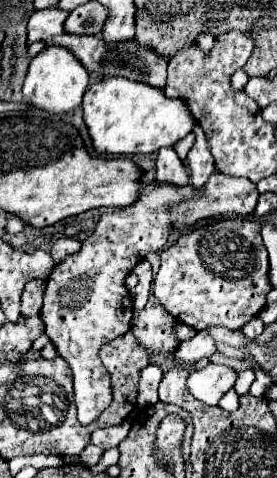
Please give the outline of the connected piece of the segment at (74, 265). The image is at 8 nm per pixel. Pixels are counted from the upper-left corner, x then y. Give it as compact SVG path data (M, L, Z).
M214 169L200 189L192 185L178 187L172 183L148 181L142 185L138 199L132 205L100 215L94 233L82 241L82 249L68 255L66 261L52 269L46 281L40 317L58 355L64 357L72 369L74 401L82 425L94 421L112 401L110 375L102 365L100 349L130 331L134 309L124 277L148 253L160 251L172 229L192 227L208 217L246 217L254 211L258 197L256 183L244 177L228 177L218 173L218 169Z

